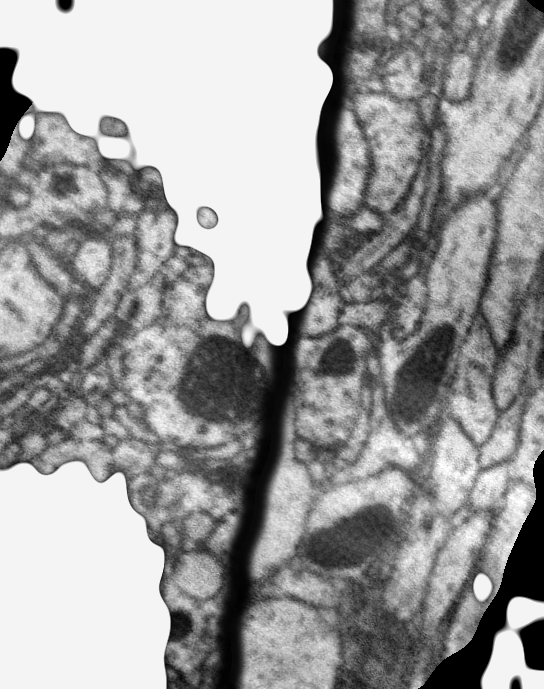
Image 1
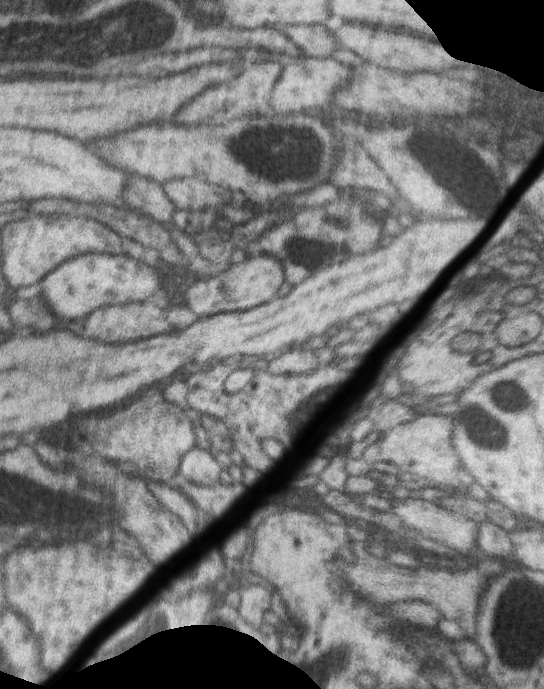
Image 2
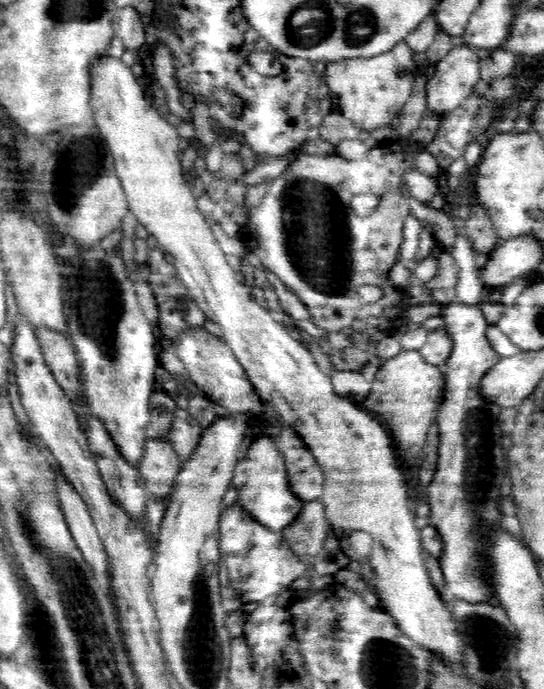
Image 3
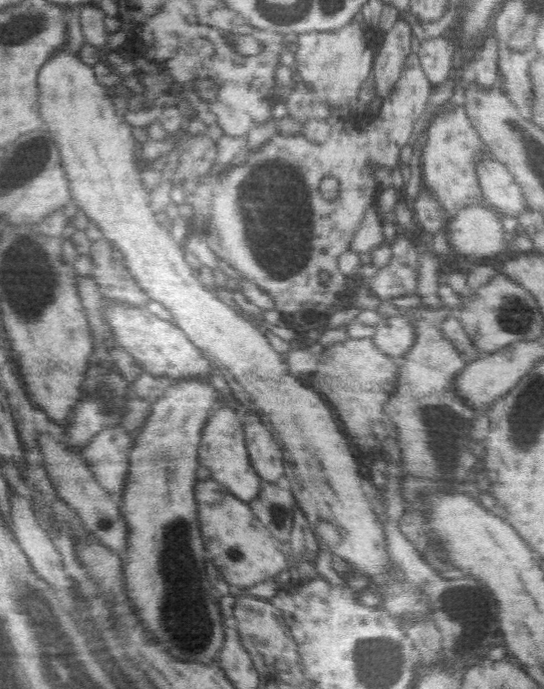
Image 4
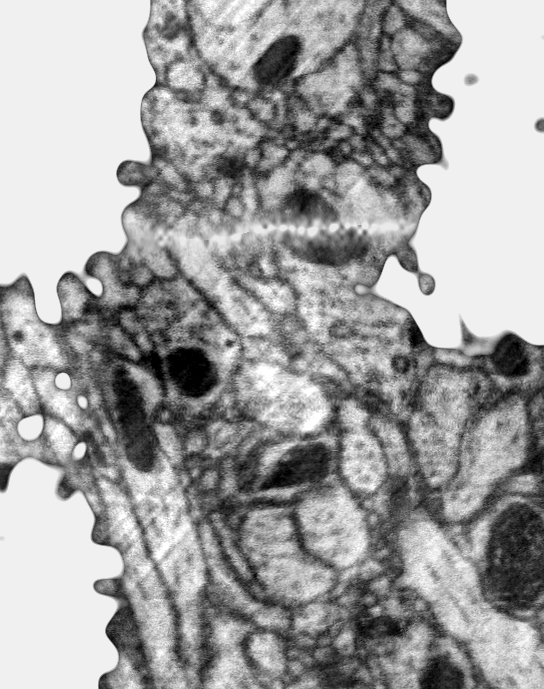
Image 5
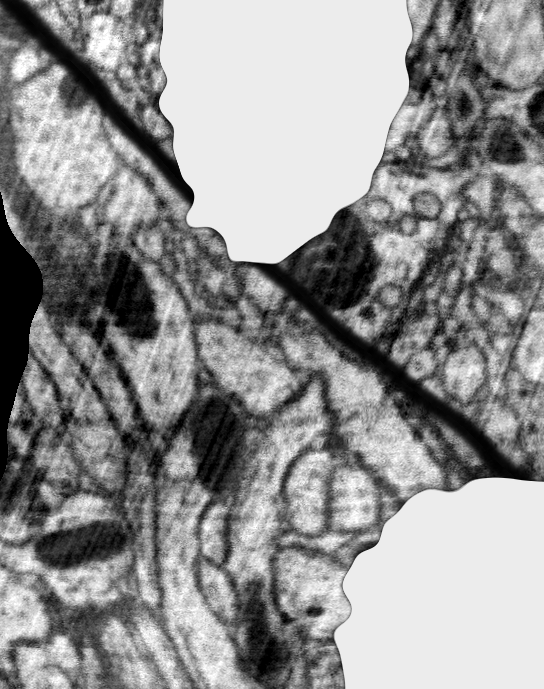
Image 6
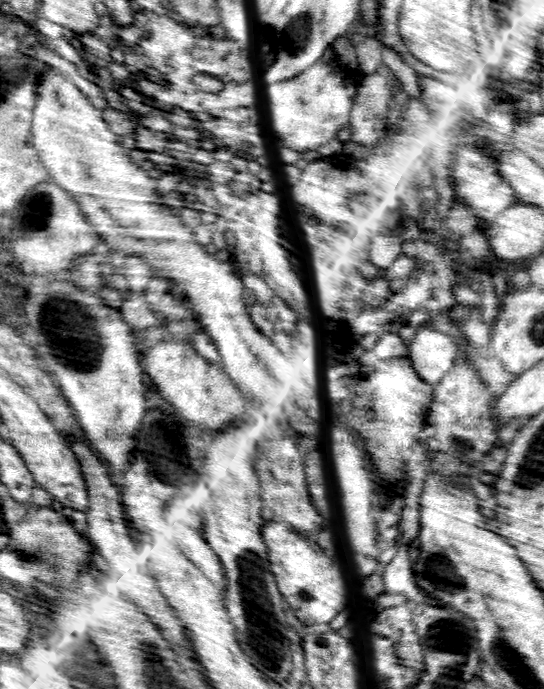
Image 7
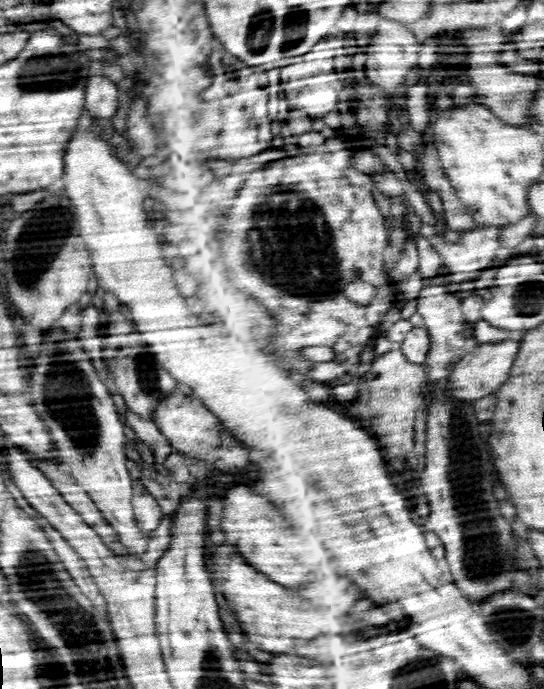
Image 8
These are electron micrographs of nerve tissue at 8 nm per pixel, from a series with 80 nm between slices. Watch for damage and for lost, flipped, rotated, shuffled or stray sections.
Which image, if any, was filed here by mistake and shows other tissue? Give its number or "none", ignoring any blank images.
none

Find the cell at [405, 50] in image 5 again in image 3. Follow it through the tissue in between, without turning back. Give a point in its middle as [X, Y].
[457, 75]

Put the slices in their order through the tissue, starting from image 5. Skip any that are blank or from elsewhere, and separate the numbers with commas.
5, 1, 2, 8, 3, 4, 7, 6

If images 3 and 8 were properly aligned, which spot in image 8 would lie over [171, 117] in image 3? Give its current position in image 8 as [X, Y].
[143, 167]

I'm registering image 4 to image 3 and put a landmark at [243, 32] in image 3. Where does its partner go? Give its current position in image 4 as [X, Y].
[211, 11]

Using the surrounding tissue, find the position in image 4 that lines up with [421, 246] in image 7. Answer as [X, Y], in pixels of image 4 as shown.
[393, 239]

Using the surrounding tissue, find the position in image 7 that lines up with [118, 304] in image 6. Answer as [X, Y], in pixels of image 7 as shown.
[51, 327]

